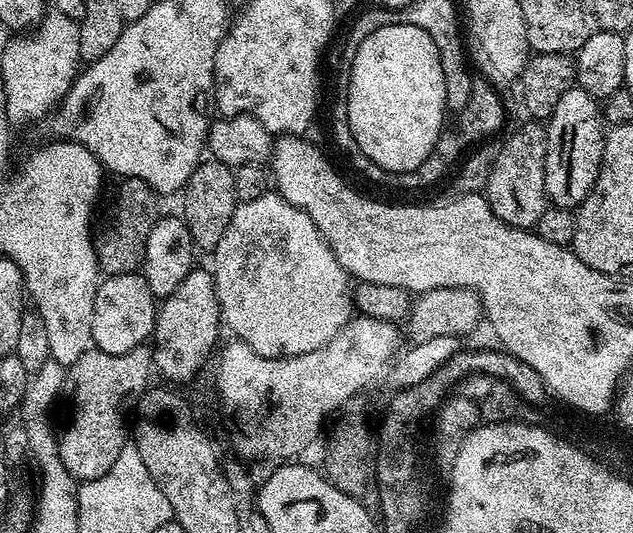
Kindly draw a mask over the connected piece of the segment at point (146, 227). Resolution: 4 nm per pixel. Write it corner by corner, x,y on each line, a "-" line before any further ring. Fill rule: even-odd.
137,177
123,178
119,184
108,210
101,217
99,214
92,235
92,246
100,264
100,272
110,277
134,273
143,266
146,239
150,239
150,227
154,227
158,216
158,194
155,189
151,189
146,182

